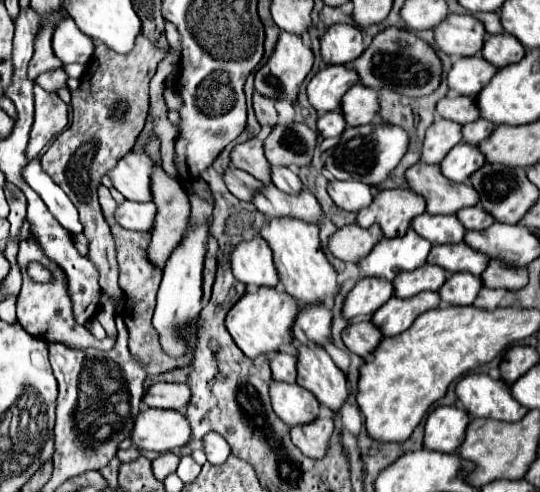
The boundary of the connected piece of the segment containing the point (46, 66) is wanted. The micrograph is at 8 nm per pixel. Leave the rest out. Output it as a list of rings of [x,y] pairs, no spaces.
[[[43,24],[41,32],[37,34],[37,40],[35,40],[35,54],[31,58],[31,64],[29,64],[29,78],[35,82],[35,78],[39,74],[45,74],[45,72],[51,72],[51,70],[57,70],[61,68],[63,64],[59,62],[59,58],[55,58],[53,54],[53,48],[51,48],[51,36],[53,36],[53,30],[49,24]]]

